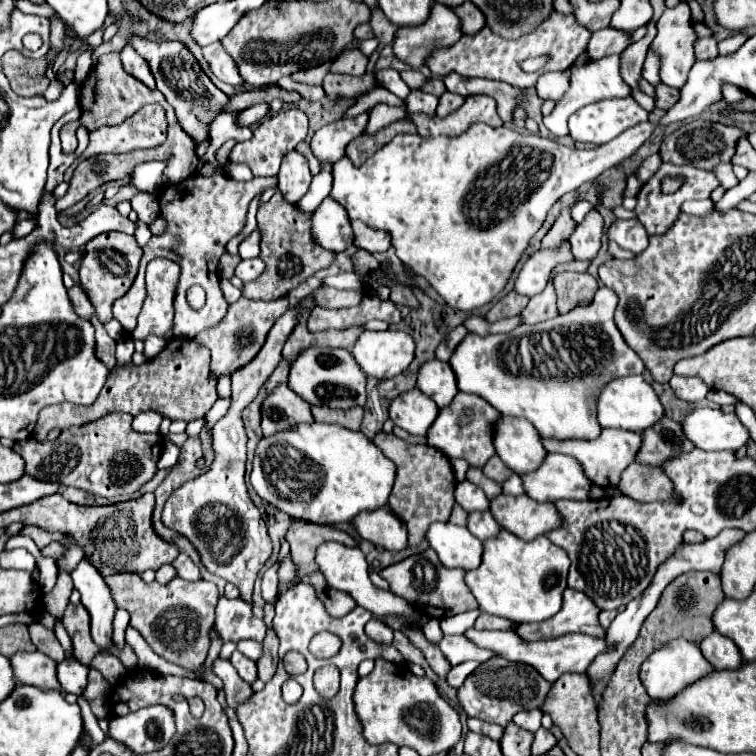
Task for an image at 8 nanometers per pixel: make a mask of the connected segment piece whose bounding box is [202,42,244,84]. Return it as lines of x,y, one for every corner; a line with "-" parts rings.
220,42
202,48
202,54
204,54
206,62
210,64
212,72
214,72
222,82
228,82
228,84
242,84
242,82
244,82
242,76
240,76
240,72
238,72
236,62
232,60
232,56
224,50
224,46
222,46

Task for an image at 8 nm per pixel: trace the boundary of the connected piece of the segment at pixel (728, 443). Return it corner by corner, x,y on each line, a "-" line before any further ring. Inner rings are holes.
692,408
682,420
684,436
700,450
738,450
748,442
748,430
740,424
736,414
726,414
718,408

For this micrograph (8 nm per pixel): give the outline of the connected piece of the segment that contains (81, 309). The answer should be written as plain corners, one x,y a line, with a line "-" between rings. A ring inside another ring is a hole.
74,284
70,290
68,290
68,298
72,300
72,306
74,306
74,312
78,312
78,316
84,316
86,320
90,320
94,316
94,308
92,308
92,302
88,300
88,296
80,290
78,284

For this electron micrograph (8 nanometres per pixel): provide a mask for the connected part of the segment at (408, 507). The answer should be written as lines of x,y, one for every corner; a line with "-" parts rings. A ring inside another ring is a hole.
378,432
372,440
380,450
396,464
396,484
390,494
390,508
392,512
406,524
408,528
408,546
416,548
434,522
446,522
450,518
454,506
454,488
456,478
450,466
450,460
432,446
416,446
400,440
394,434

